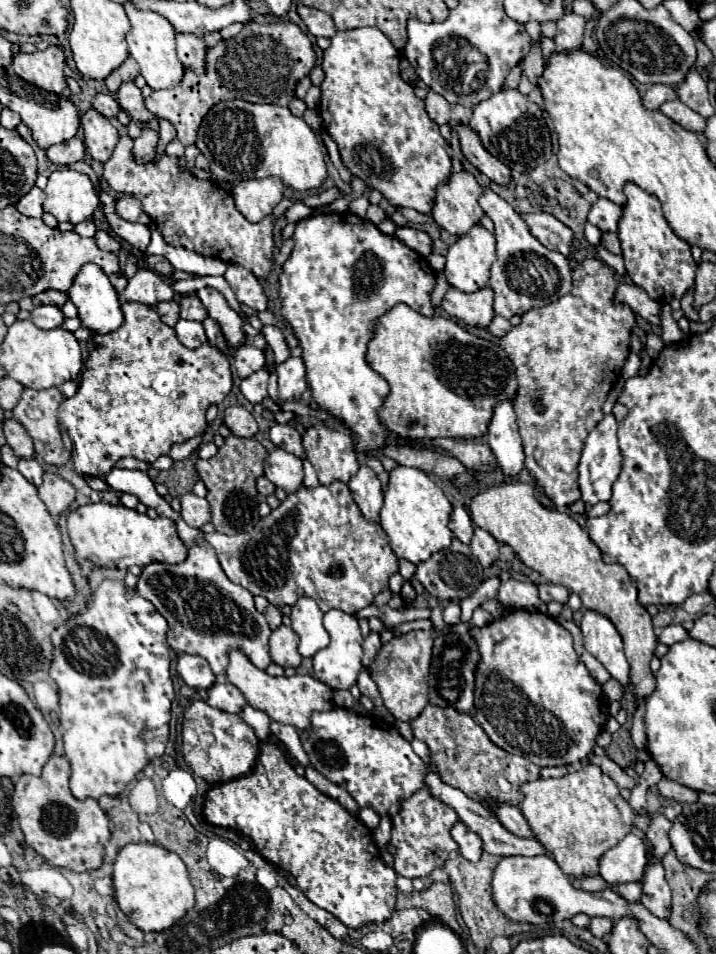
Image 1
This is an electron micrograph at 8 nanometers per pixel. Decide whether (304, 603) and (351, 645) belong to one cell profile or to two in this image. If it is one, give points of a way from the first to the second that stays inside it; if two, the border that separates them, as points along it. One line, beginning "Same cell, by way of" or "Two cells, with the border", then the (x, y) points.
Two cells, with the border (313, 658), (319, 650), (326, 648), (330, 642), (330, 636), (323, 626), (324, 613)

